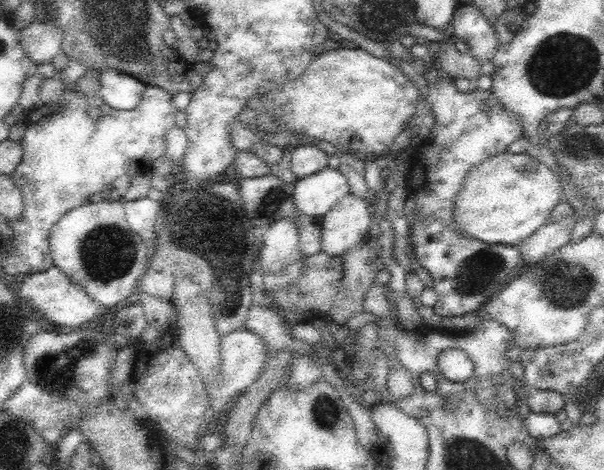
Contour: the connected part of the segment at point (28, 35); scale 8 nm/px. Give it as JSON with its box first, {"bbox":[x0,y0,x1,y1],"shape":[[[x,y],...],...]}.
{"bbox":[17,19,63,65],"shape":[[[49,19],[43,23],[33,21],[20,29],[17,36],[20,47],[37,65],[51,63],[63,40],[63,32]]]}

